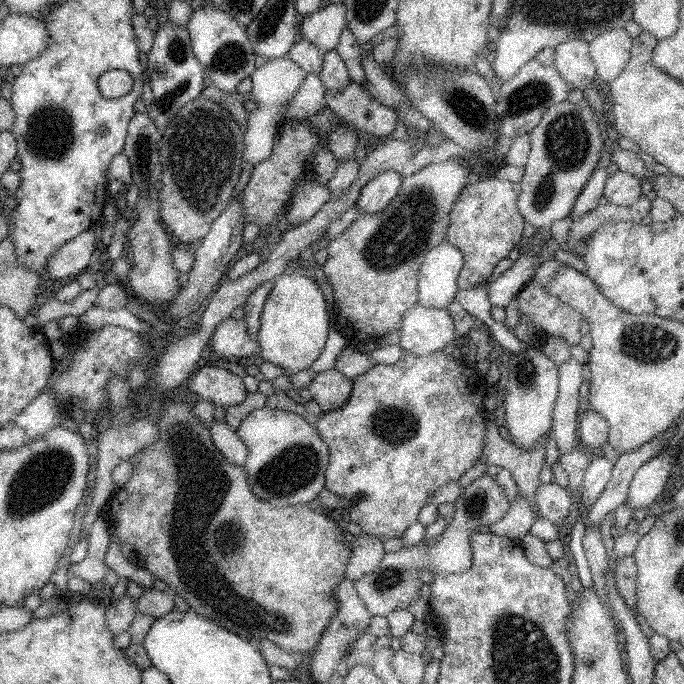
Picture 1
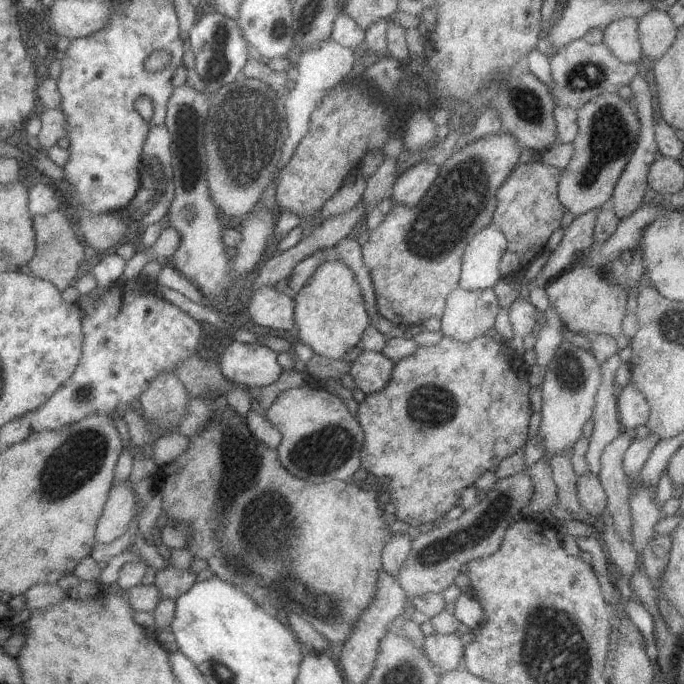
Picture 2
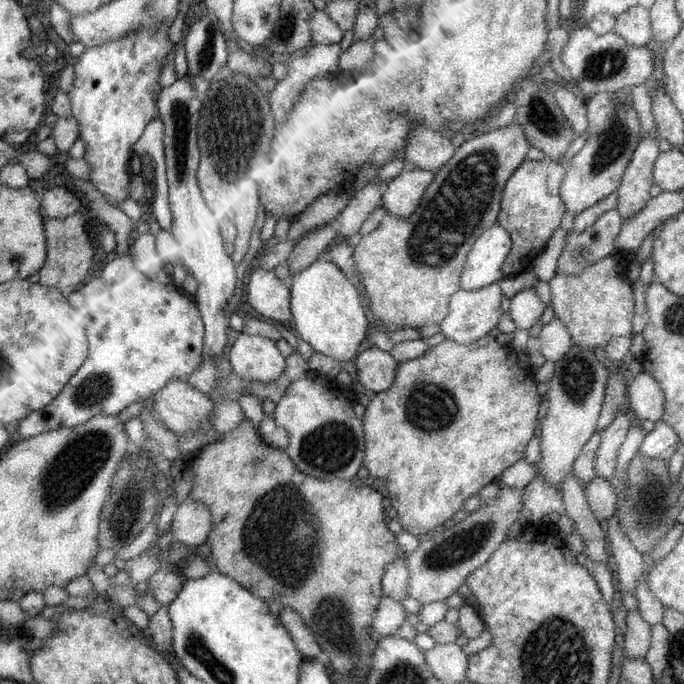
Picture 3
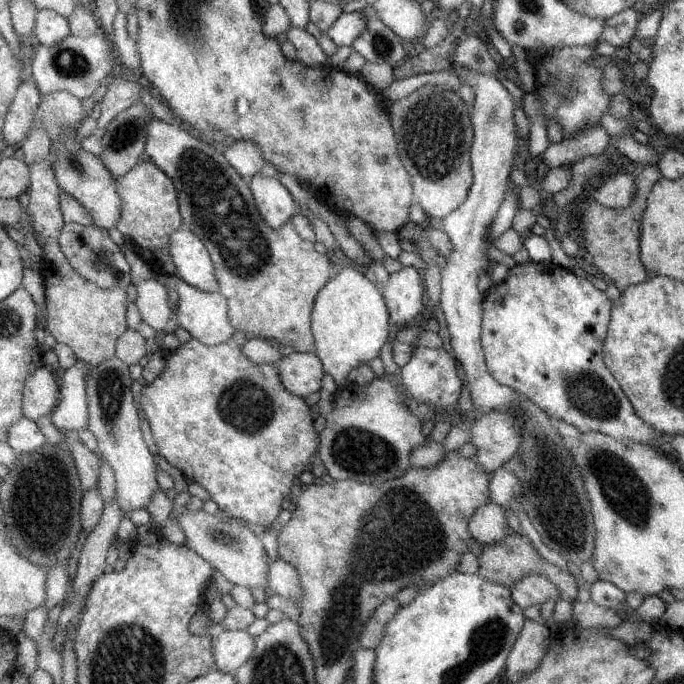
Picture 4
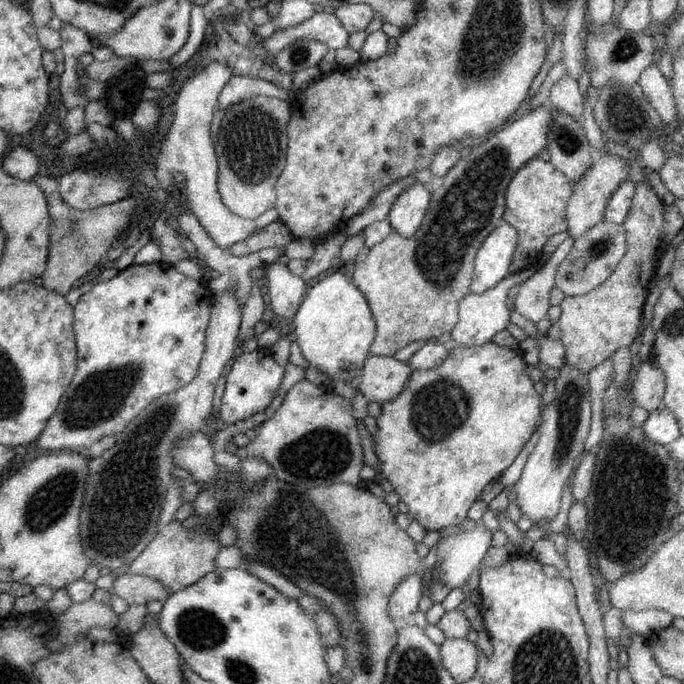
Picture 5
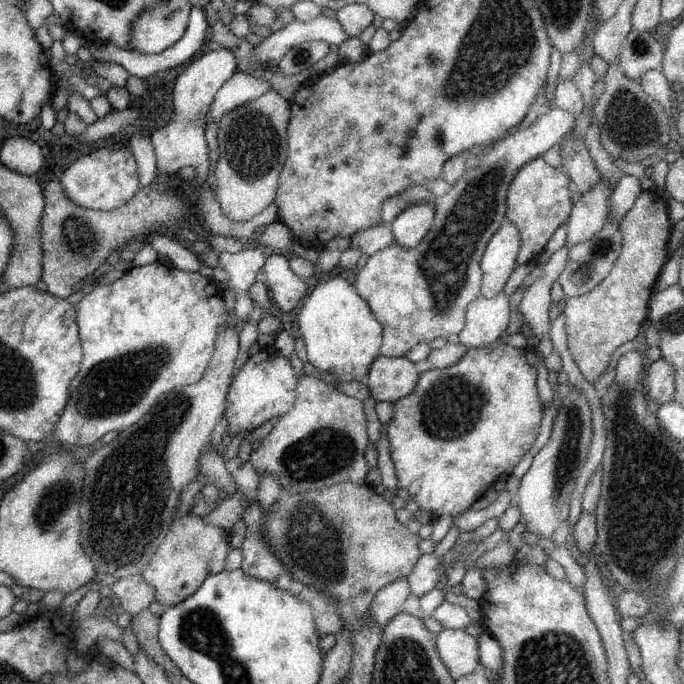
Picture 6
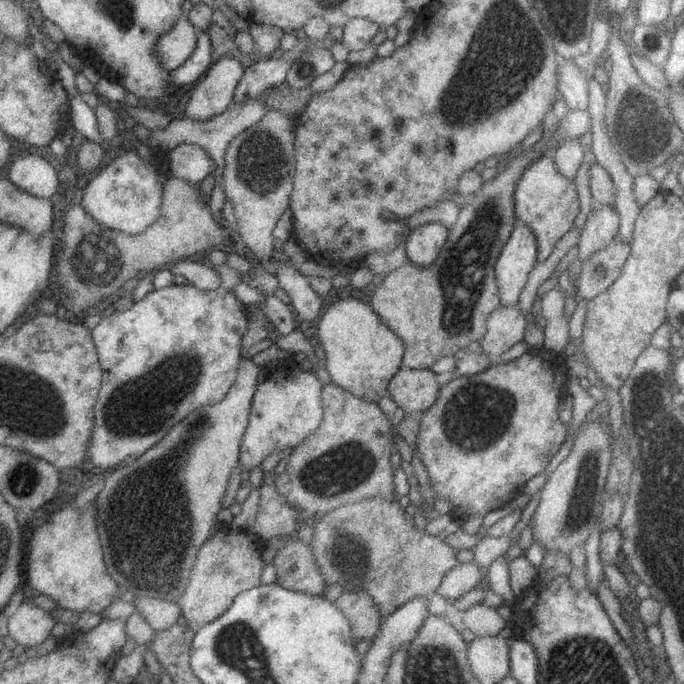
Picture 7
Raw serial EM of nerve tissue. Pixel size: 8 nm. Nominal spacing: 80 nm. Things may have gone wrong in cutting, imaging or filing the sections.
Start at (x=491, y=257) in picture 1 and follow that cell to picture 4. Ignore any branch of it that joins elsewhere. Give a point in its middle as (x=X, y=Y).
(x=149, y=212)

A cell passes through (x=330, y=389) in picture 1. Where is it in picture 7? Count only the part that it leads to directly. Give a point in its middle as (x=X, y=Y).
(x=413, y=391)

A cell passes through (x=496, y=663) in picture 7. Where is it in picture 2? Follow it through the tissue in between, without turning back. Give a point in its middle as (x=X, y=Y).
(x=444, y=651)

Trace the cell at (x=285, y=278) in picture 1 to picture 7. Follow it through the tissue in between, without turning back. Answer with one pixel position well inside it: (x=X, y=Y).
(x=363, y=356)

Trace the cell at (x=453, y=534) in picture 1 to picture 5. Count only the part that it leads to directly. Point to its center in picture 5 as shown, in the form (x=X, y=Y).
(x=457, y=556)

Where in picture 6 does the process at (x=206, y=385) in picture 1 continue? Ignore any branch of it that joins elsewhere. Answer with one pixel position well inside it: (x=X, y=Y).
(x=264, y=388)

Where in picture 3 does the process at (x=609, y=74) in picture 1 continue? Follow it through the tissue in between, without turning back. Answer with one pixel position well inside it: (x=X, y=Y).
(x=665, y=25)

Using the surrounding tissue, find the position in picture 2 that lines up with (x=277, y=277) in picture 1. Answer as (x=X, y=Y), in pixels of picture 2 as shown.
(x=316, y=256)

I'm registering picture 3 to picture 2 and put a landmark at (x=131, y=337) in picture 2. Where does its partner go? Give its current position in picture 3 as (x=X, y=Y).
(x=138, y=332)

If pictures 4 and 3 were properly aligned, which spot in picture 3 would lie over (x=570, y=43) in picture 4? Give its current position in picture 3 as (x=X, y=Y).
(x=115, y=46)

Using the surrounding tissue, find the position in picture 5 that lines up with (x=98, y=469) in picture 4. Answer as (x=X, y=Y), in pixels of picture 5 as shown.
(x=577, y=469)

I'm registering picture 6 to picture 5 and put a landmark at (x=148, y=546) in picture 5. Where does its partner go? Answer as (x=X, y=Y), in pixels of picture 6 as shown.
(x=150, y=549)

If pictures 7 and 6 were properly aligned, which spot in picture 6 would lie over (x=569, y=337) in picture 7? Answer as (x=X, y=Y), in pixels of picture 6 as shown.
(x=553, y=334)

